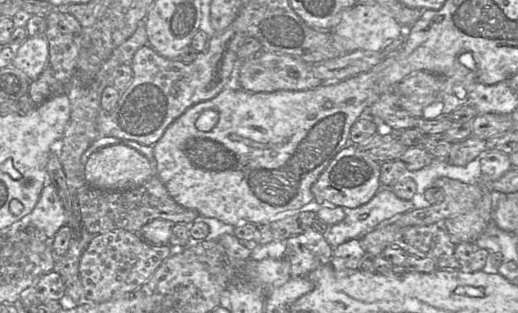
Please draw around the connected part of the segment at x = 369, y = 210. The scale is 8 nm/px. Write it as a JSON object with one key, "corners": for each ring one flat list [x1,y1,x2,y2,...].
{"corners":[[381,187,372,199,357,208,343,208,345,218,337,224,327,225,324,234,332,248,358,238,376,228,381,222,398,214,414,210,410,201,398,198,391,187]]}

